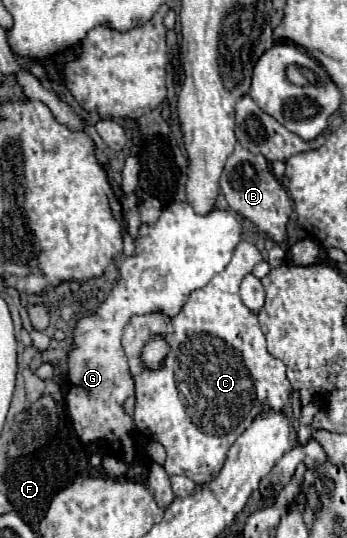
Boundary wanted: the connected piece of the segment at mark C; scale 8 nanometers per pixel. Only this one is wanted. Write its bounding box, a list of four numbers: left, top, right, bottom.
[122,241,292,485]

